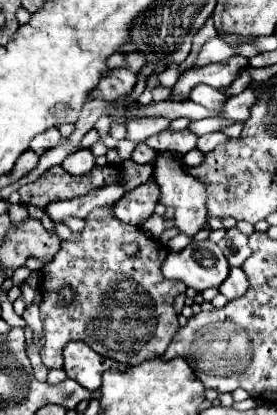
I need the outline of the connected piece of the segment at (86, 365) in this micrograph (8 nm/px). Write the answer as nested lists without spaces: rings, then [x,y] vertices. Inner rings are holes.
[[[73,341],[69,345],[65,345],[63,349],[63,357],[65,357],[65,373],[69,379],[77,381],[79,385],[83,385],[89,391],[95,391],[101,387],[101,375],[105,369],[109,367],[119,367],[119,363],[101,357],[99,353],[95,353],[93,349],[89,349],[89,345],[85,345],[85,341]]]

